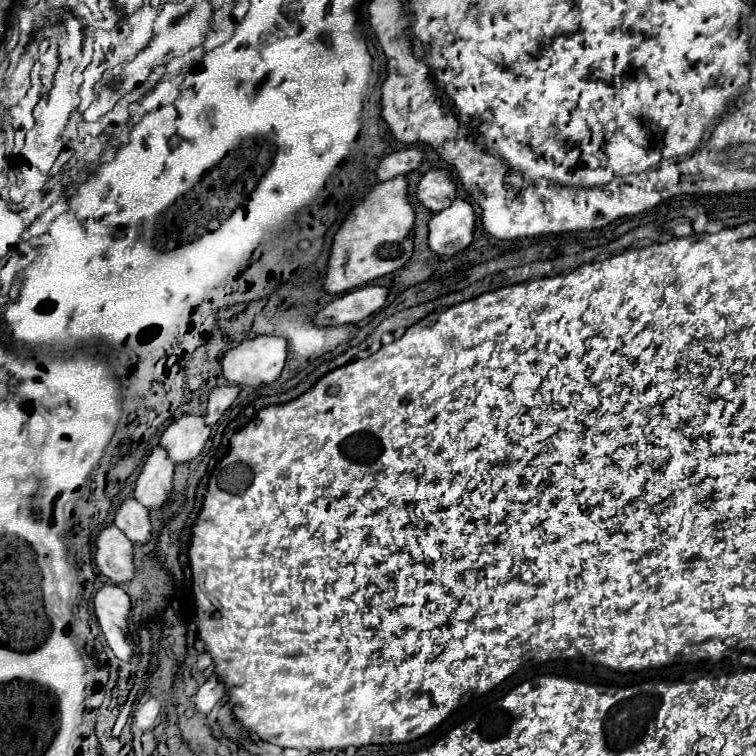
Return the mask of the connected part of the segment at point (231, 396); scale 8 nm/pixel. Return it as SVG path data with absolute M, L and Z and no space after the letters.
M219 386L209 394L209 404L207 404L207 416L205 422L209 426L217 424L223 412L237 400L241 388L239 386Z

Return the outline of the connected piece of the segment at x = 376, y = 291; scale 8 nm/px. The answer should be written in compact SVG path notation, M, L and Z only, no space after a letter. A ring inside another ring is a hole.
M363 286L359 290L347 292L335 302L327 304L315 320L319 324L327 326L339 326L339 324L355 324L377 312L389 296L389 290L385 286Z

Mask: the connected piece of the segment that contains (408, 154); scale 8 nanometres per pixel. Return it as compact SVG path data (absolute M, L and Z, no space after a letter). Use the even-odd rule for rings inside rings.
M403 148L403 150L397 150L397 152L385 156L379 162L377 178L379 180L391 180L395 176L409 174L411 170L419 168L423 164L423 160L425 160L425 152L419 150L419 148Z

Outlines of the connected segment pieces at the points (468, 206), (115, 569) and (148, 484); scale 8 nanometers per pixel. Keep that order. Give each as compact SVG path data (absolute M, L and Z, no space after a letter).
M457 198L447 210L435 214L429 222L429 248L437 254L457 254L473 242L475 208L469 200Z
M111 524L97 536L95 564L101 574L105 574L117 586L129 582L135 576L133 544L117 526Z
M161 446L153 448L135 486L135 500L149 510L161 510L173 490L175 464L167 460L167 452Z

